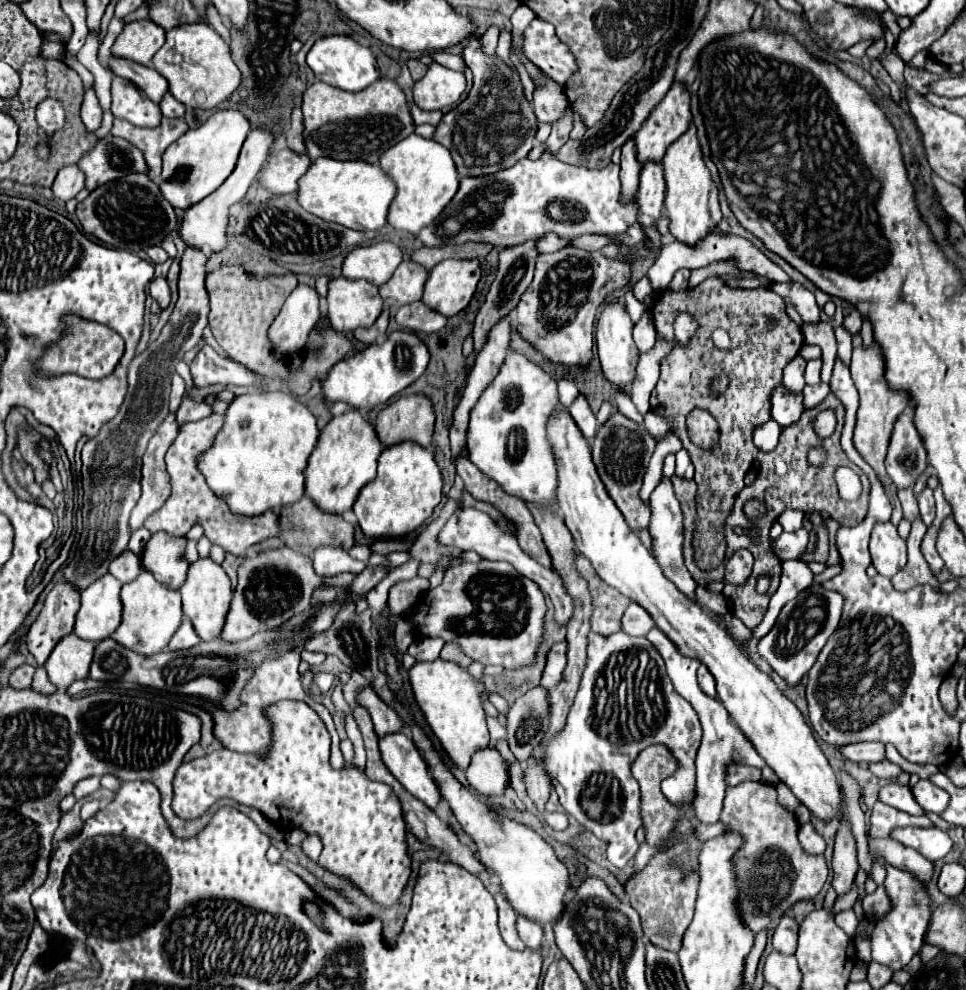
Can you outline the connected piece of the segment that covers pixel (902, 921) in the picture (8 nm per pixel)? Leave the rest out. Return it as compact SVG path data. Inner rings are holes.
M886 864L886 870L888 870L888 876L884 880L884 888L886 888L886 894L890 896L892 908L880 922L876 922L876 928L872 934L872 958L878 964L890 966L892 970L900 970L918 952L918 944L922 942L924 932L928 928L928 922L930 922L932 900L930 900L926 884L922 884L914 874L910 874L910 878L906 878L904 870L898 870L898 868L888 866L888 864ZM916 888L924 888L924 892L926 892L924 894L924 906L920 906Z

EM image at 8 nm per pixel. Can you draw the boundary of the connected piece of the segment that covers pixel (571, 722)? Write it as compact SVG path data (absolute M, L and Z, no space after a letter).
M590 632L586 670L582 674L582 682L568 712L566 724L560 732L556 732L550 740L534 750L534 758L542 762L552 786L560 796L560 804L564 806L564 810L572 814L596 838L606 842L608 860L616 868L624 868L638 852L640 844L636 840L636 830L642 826L640 790L636 778L630 772L632 762L644 748L652 744L664 744L678 762L676 772L664 780L664 796L676 808L688 806L692 804L696 792L694 758L700 748L700 736L702 728L694 708L674 692L662 656L646 638L626 636L624 632L616 632L612 636L600 636L596 632Z

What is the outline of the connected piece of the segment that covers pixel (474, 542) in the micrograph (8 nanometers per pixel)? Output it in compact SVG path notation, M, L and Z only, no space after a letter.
M458 508L456 514L452 516L452 520L448 520L448 524L440 530L438 542L440 542L442 546L454 546L454 548L458 548L458 550L462 550L462 552L464 552L464 550L474 550L474 552L482 554L482 556L488 558L488 560L506 560L506 562L510 562L522 576L526 576L526 578L530 578L532 582L536 582L536 584L540 586L540 590L542 590L546 596L550 596L550 600L552 600L552 604L554 604L554 620L556 620L560 626L566 626L566 624L568 624L568 618L572 616L572 610L574 610L574 608L572 608L570 596L568 596L566 590L562 588L560 578L558 578L552 570L540 566L534 558L530 558L530 556L518 546L518 542L514 540L514 536L504 534L504 532L490 520L490 516L486 516L486 514L482 514L482 512L474 510L474 508Z

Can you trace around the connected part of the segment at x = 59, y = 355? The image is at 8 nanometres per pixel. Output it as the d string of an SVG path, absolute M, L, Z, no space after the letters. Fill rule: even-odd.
M68 316L66 326L68 326L66 336L58 344L54 344L42 360L36 362L38 372L42 372L46 376L74 372L84 378L104 378L108 374L112 374L112 370L116 368L118 360L124 354L124 340L114 330L110 330L102 324L94 324L94 322L76 318L76 316Z

